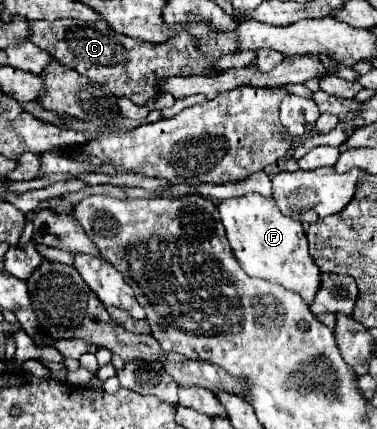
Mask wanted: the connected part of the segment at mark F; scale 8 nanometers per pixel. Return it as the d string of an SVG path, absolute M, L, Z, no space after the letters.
M246 193L242 197L220 201L218 213L226 229L230 247L248 275L262 277L286 289L298 291L306 303L314 299L314 291L318 289L320 283L320 269L308 255L306 233L302 229L302 223L278 211L274 197L264 197L260 193Z

